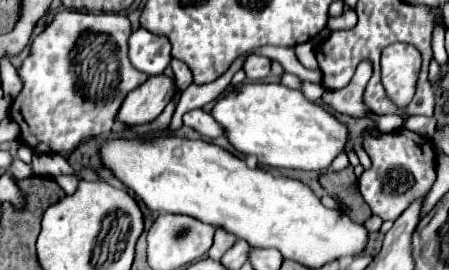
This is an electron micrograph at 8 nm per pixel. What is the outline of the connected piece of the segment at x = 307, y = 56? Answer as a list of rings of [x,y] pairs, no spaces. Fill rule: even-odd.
[[[311,39],[311,41],[307,41],[307,43],[296,46],[297,59],[303,66],[308,69],[313,69],[313,71],[319,69],[319,67],[317,67],[317,61],[315,61],[315,45],[317,45],[317,41]]]

